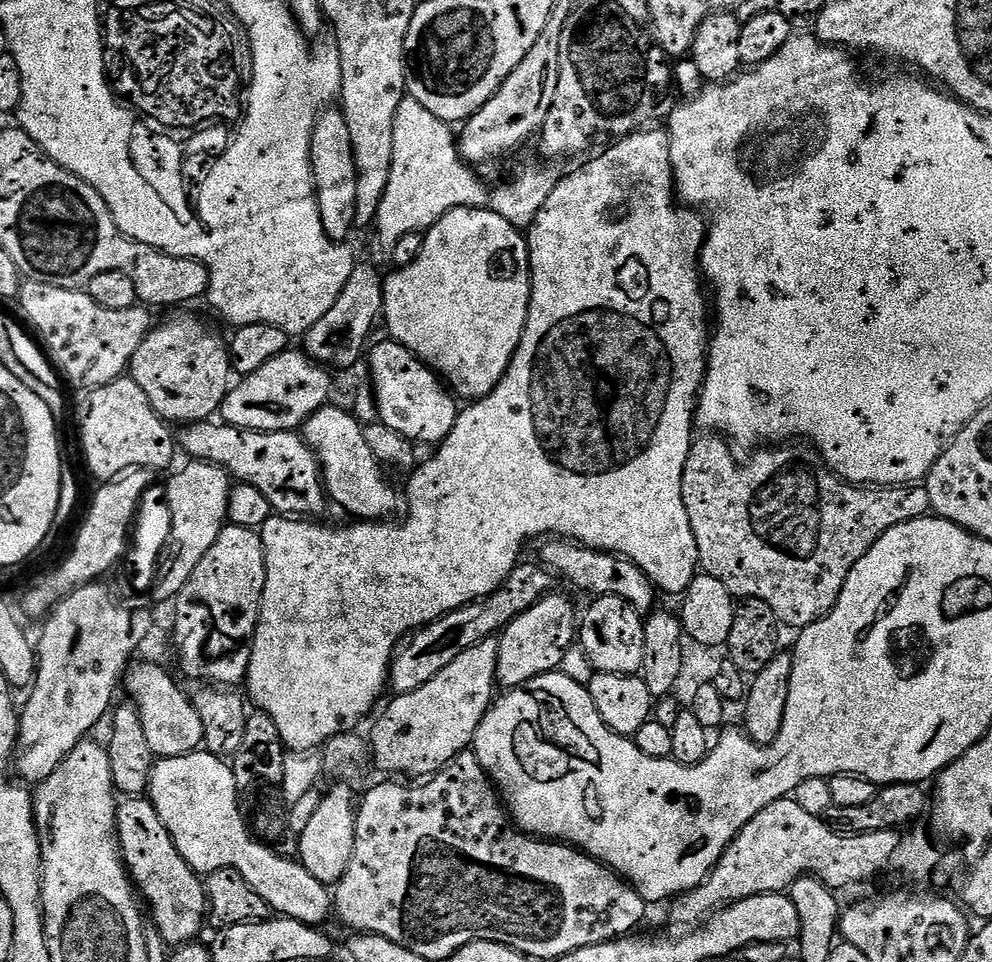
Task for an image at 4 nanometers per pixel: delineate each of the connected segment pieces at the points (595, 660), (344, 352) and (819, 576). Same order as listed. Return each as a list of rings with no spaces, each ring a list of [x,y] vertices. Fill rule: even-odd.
[[[597,596],[588,609],[583,609],[578,624],[578,644],[584,649],[584,659],[592,663],[597,672],[635,676],[642,666],[644,620],[630,602],[617,596]]]
[[[357,263],[355,270],[350,274],[350,282],[342,290],[338,302],[314,322],[310,331],[305,332],[302,337],[303,351],[316,361],[323,364],[329,370],[355,369],[359,360],[366,352],[369,343],[368,335],[372,332],[376,320],[381,319],[384,311],[384,276],[372,264]]]
[[[704,434],[693,443],[686,458],[682,498],[698,542],[700,568],[718,578],[733,598],[766,602],[781,625],[789,624],[795,630],[809,628],[836,607],[850,570],[858,566],[858,558],[868,553],[886,530],[932,512],[930,494],[920,484],[849,484],[827,466],[811,468],[808,464],[819,465],[822,457],[815,448],[800,442],[753,451],[745,464],[736,464],[728,447],[727,439]]]

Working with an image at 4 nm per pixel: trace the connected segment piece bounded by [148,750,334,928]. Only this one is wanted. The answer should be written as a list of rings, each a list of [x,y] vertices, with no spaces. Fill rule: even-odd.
[[[197,750],[184,756],[163,757],[153,765],[148,796],[158,810],[163,824],[170,830],[180,856],[200,876],[209,876],[226,868],[240,870],[242,876],[262,898],[266,899],[267,904],[277,915],[288,916],[312,927],[323,927],[323,923],[329,916],[331,918],[334,912],[334,900],[329,887],[318,882],[297,859],[280,856],[273,847],[250,836],[248,822],[247,820],[245,822],[238,808],[236,778],[227,764],[229,763],[221,757]]]

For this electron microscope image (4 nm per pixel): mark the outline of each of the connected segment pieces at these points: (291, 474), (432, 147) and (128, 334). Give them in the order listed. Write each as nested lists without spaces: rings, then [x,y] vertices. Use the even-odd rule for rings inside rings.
[[[201,420],[199,424],[190,424],[183,429],[184,432],[181,436],[178,436],[178,444],[185,448],[189,452],[191,459],[196,462],[203,462],[205,464],[217,464],[219,468],[228,469],[228,475],[233,481],[241,484],[249,484],[254,486],[258,490],[262,490],[262,494],[266,494],[266,498],[272,503],[273,509],[277,513],[291,516],[293,518],[320,518],[324,512],[324,500],[326,504],[326,489],[324,481],[320,474],[320,462],[316,459],[316,453],[313,449],[309,448],[306,441],[304,441],[303,435],[297,434],[295,431],[290,432],[255,432],[254,430],[246,430],[245,428],[235,428],[232,424],[225,424],[223,422],[213,422],[212,420]]]
[[[420,108],[408,117],[397,119],[393,130],[393,160],[388,186],[377,210],[374,230],[377,230],[384,249],[392,249],[404,236],[411,232],[423,233],[455,208],[483,208],[489,203],[490,188],[475,176],[473,169],[462,159],[458,147],[458,136],[453,125],[439,120],[430,110]]]
[[[41,279],[21,283],[19,304],[53,368],[65,381],[68,379],[74,387],[83,390],[121,379],[129,371],[134,350],[142,346],[144,337],[154,327],[153,313],[147,307],[106,310],[106,306],[98,306],[87,291],[62,289]]]

